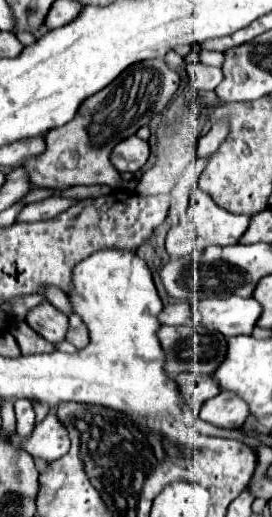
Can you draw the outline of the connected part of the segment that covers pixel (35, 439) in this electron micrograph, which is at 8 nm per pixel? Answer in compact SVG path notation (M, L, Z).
M49 412L47 418L35 426L29 440L25 438L21 444L33 458L59 460L65 452L69 452L71 442L63 422L57 416L53 416L53 412Z

